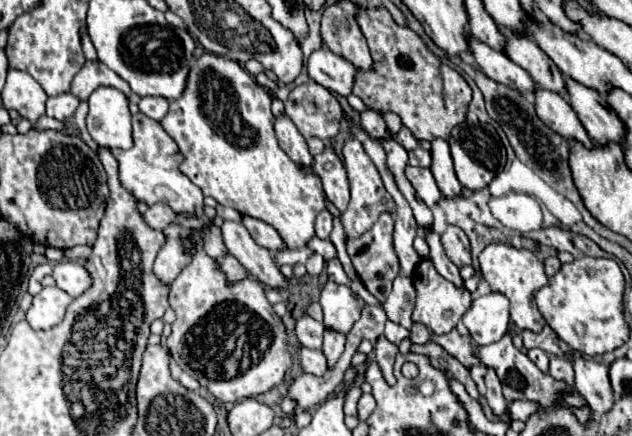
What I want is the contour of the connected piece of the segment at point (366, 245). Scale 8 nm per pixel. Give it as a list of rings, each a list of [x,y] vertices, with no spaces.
[[[383,212],[379,216],[379,220],[375,222],[375,226],[365,232],[363,236],[359,238],[353,238],[353,240],[347,240],[347,252],[349,252],[349,258],[353,262],[353,268],[355,272],[359,274],[361,282],[365,284],[365,288],[379,300],[379,302],[385,302],[389,292],[391,292],[391,284],[395,280],[395,276],[399,274],[399,260],[397,260],[397,254],[393,250],[393,242],[391,242],[391,234],[393,234],[393,218],[389,212]]]

